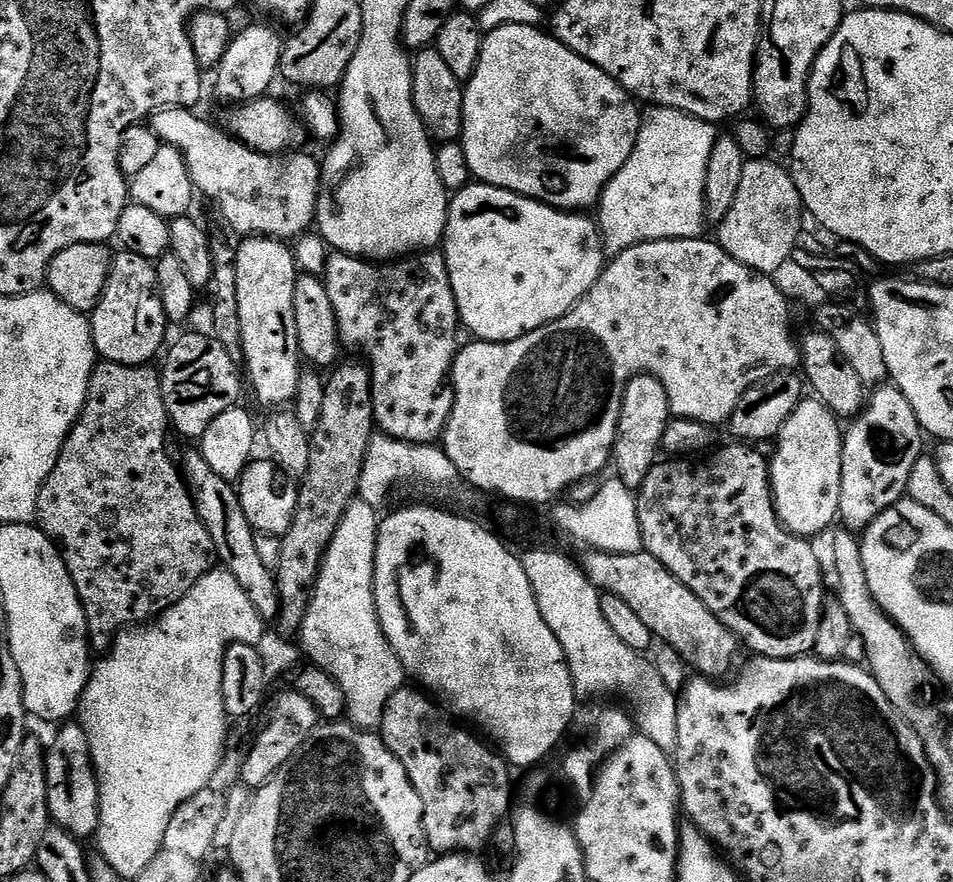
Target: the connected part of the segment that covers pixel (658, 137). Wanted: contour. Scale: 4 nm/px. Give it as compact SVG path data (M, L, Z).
M676 108L649 112L640 125L634 154L626 158L626 166L614 174L600 196L600 235L612 254L655 240L694 240L705 235L704 183L717 125Z

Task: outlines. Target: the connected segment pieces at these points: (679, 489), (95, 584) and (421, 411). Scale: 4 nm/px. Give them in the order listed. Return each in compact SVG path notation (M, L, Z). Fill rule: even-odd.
M731 442L717 452L709 451L699 458L668 458L668 461L658 462L646 474L646 482L636 492L636 509L638 522L644 535L644 548L651 556L658 558L674 578L681 580L706 606L732 631L733 636L744 640L753 648L756 656L769 656L775 660L792 660L795 656L807 656L816 647L818 626L824 613L826 597L824 597L824 576L820 573L820 560L812 549L813 541L803 536L795 536L785 528L778 518L776 504L772 501L772 479L768 477L769 461L764 460L755 452L755 447L744 442Z
M97 363L96 369L92 371L84 408L80 411L76 425L72 427L62 446L60 457L50 474L50 478L46 478L42 490L38 494L35 523L50 537L52 543L60 549L60 555L64 557L70 578L80 595L82 610L86 614L88 642L93 653L107 653L112 646L112 641L121 632L155 620L167 608L174 606L182 598L186 598L188 591L207 572L212 571L214 561L217 559L216 547L210 538L210 530L206 530L206 526L198 514L196 504L192 500L192 494L188 490L188 483L184 480L183 471L178 467L177 461L176 464L172 461L172 456L168 453L168 432L170 433L170 421L164 401L164 385L161 373L157 369L155 372L152 366L127 368L121 364Z
M429 250L383 266L361 260L359 256L333 251L322 279L330 294L330 302L334 302L341 345L345 349L357 348L364 352L363 359L372 369L375 427L383 435L407 444L436 444L443 437L452 414L454 393L450 377L458 351L456 331L462 328L443 251Z

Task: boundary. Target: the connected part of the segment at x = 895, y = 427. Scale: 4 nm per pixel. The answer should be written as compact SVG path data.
M885 382L867 397L864 411L847 425L842 446L842 494L839 519L853 534L863 533L890 506L905 499L914 462L925 455L926 433L902 390Z

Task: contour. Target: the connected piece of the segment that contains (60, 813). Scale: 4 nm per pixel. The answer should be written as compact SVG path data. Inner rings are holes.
M68 722L46 748L46 782L48 783L48 814L51 823L65 828L71 836L84 842L95 837L100 825L100 783L96 780L96 768L92 764L92 751L88 736L76 722Z

